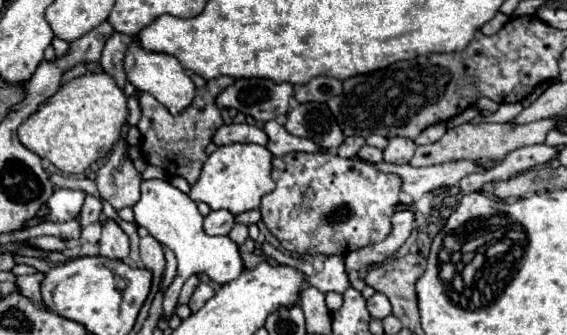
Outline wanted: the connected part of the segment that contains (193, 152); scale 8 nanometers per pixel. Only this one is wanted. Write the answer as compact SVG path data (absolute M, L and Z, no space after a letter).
M219 76L213 80L207 80L207 84L203 88L197 88L193 102L177 116L173 116L167 108L163 108L161 102L157 102L151 94L141 92L139 94L139 108L141 108L141 120L137 124L143 142L141 142L141 154L147 162L157 164L157 166L171 166L171 170L175 170L179 166L179 172L169 172L169 174L177 174L183 176L189 184L197 182L197 176L201 172L203 162L207 160L205 154L205 146L211 142L213 132L223 124L221 112L219 108L213 104L217 92L221 92L223 88L227 88L229 84L233 84L233 78L229 76Z

